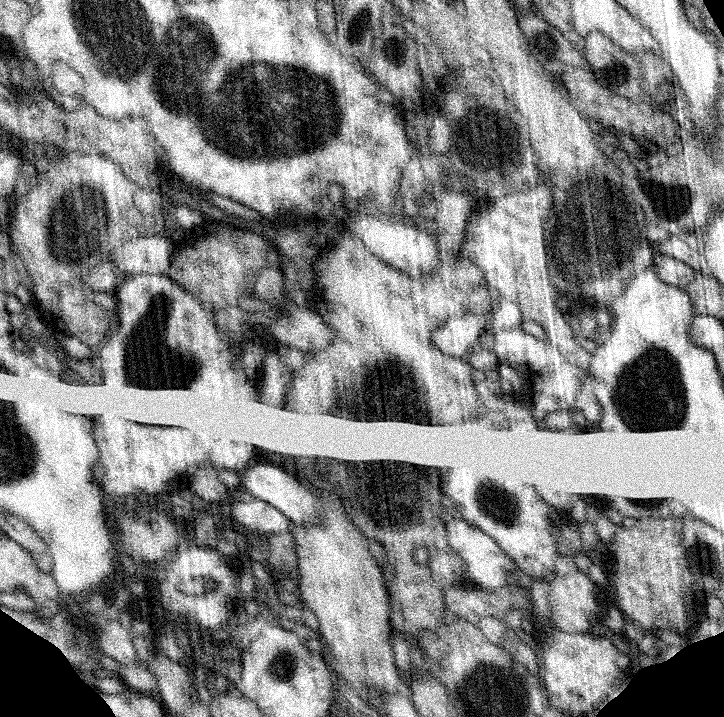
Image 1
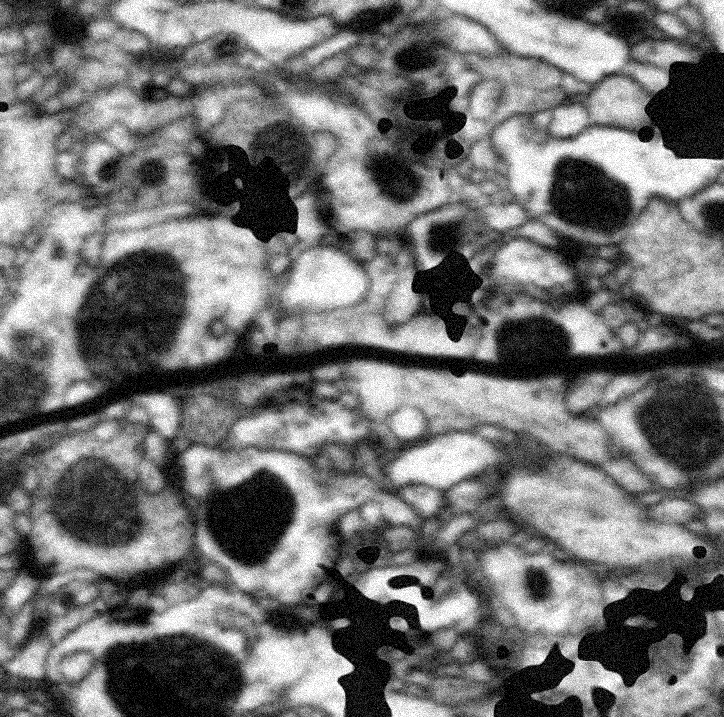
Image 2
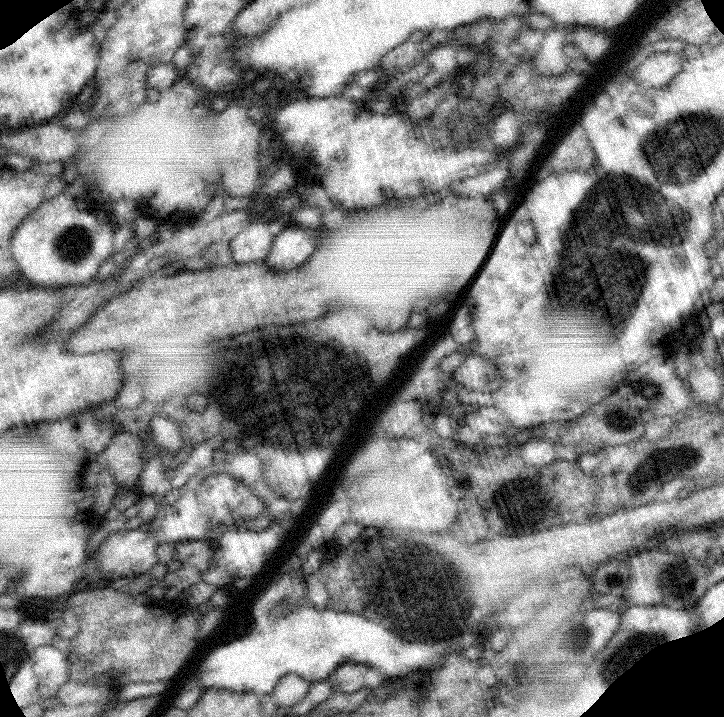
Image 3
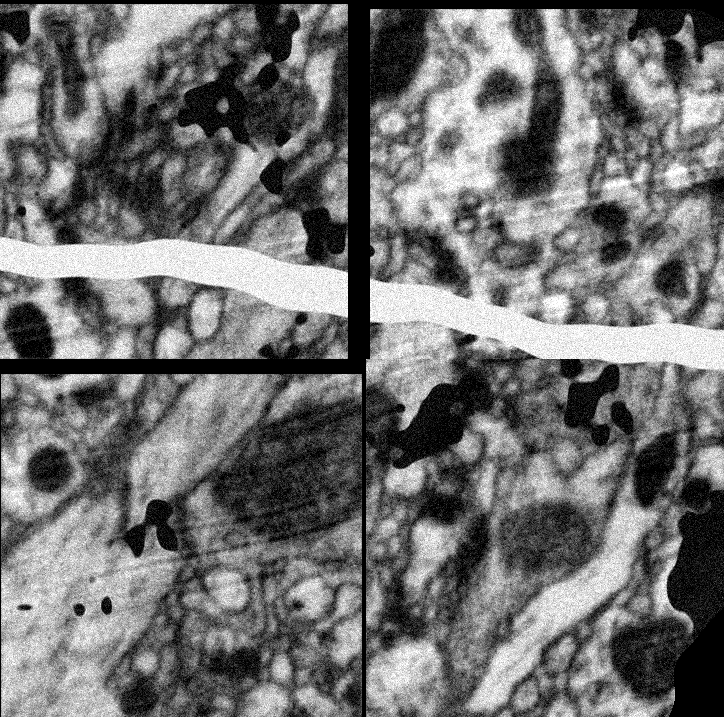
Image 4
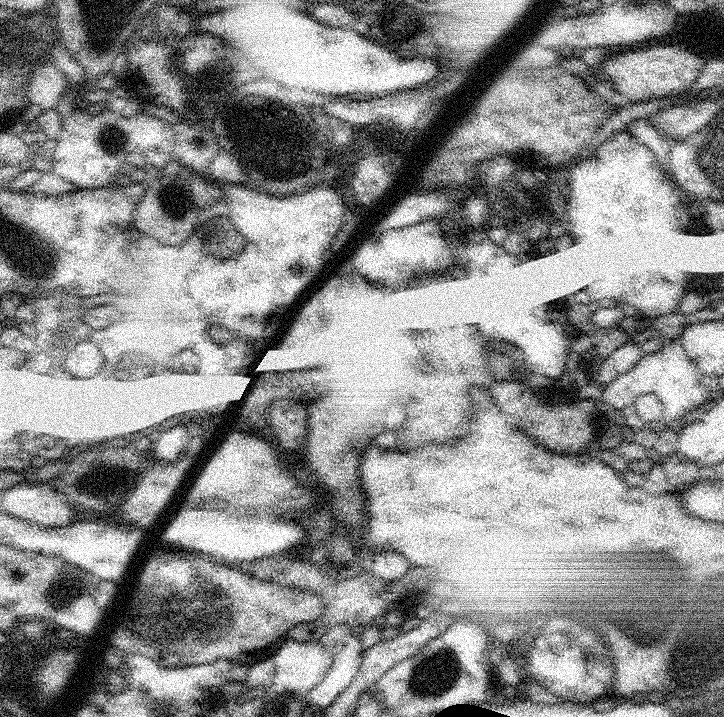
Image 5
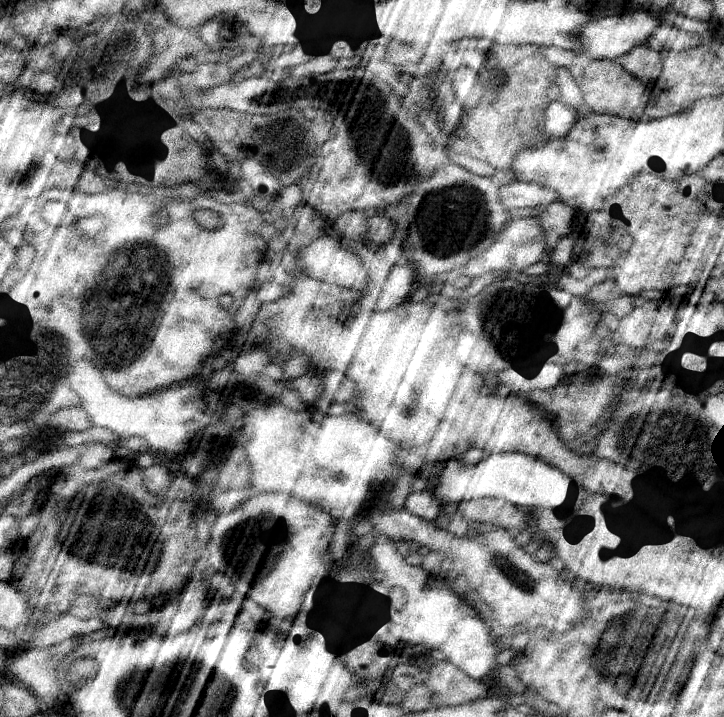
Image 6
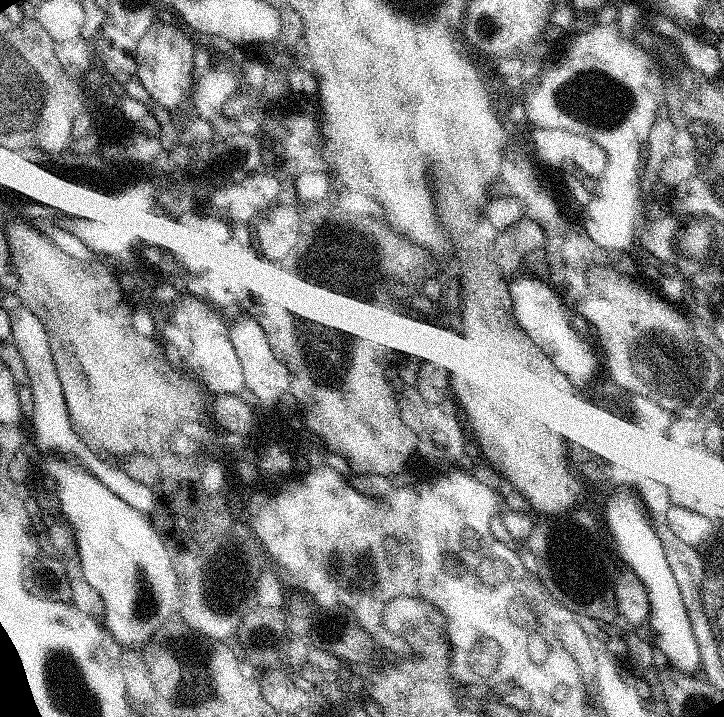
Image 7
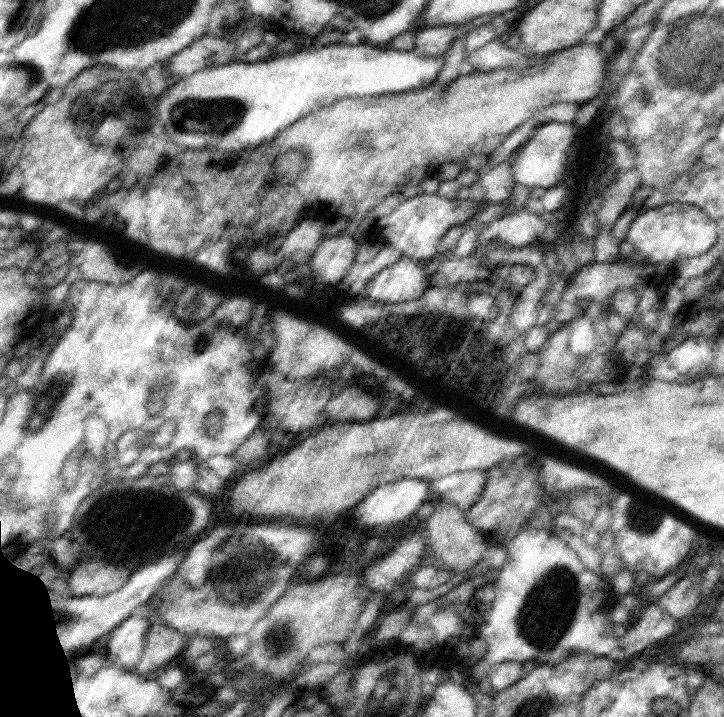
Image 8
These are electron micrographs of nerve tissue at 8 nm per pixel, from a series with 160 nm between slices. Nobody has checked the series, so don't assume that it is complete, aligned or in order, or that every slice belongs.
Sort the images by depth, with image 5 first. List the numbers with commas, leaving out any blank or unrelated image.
5, 7, 8, 4, 3, 1, 2, 6

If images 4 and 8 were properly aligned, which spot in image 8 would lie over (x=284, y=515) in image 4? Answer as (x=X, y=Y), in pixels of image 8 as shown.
(x=482, y=363)

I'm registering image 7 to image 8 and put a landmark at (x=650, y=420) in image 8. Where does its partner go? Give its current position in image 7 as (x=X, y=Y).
(x=341, y=47)

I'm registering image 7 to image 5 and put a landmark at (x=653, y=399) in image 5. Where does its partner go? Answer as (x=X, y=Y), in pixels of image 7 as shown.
(x=235, y=85)

